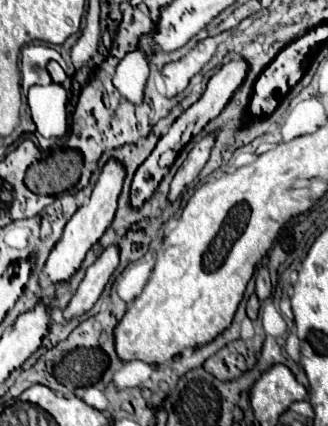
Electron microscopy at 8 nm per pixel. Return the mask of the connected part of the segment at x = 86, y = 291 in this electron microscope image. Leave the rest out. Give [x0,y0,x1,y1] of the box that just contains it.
[64,245,120,319]

